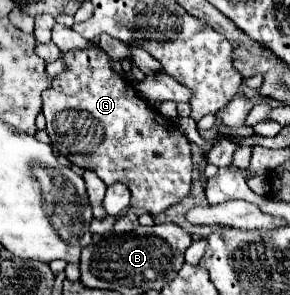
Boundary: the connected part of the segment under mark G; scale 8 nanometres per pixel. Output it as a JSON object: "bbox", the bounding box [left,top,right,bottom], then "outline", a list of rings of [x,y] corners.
{"bbox":[42,45,192,215],"outline":[[[90,45],[84,51],[62,53],[68,69],[56,77],[54,89],[42,93],[46,133],[52,139],[52,145],[68,157],[70,163],[94,171],[106,185],[122,181],[132,191],[132,207],[146,209],[150,215],[158,215],[168,207],[180,203],[188,197],[192,187],[192,159],[190,159],[190,141],[178,129],[174,121],[164,119],[156,109],[152,109],[142,97],[134,93],[134,87],[116,75],[110,67],[110,57]]]}

